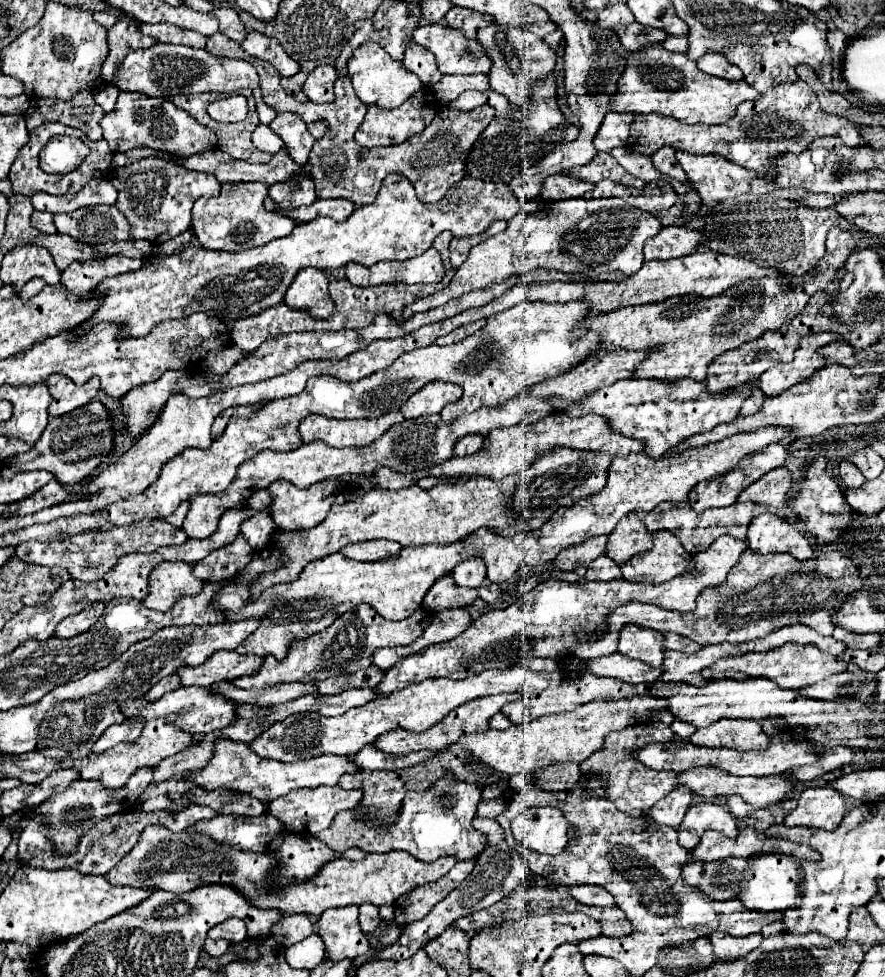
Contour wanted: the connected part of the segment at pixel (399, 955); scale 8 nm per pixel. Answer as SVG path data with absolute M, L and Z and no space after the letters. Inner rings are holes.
M473 818L473 824L477 826L479 832L483 832L489 840L489 846L485 850L485 854L481 854L481 858L477 858L473 872L469 874L469 878L465 878L465 882L461 886L457 886L441 904L437 904L427 916L425 920L417 920L409 926L405 926L405 930L401 932L399 940L393 946L387 946L385 950L377 950L375 958L393 958L393 960L403 960L403 958L411 958L417 950L421 950L429 940L437 938L439 934L443 934L449 926L455 924L455 920L467 916L467 914L475 914L481 908L487 908L495 902L499 902L501 898L509 896L529 874L529 868L525 866L525 862L521 858L511 858L509 854L509 846L505 844L503 832L499 832L499 824L491 818Z

